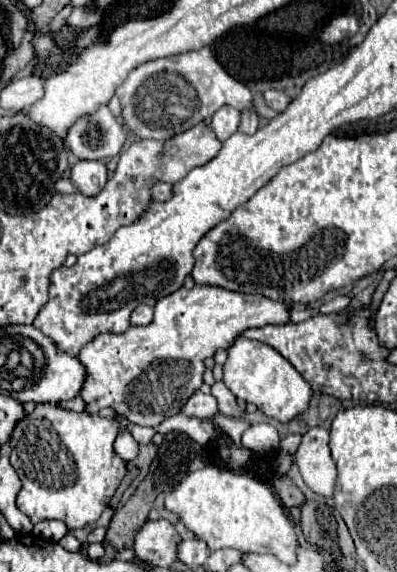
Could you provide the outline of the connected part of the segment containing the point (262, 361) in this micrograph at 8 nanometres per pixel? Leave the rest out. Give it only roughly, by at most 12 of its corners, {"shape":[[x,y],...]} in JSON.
{"shape":[[237,338],[223,382],[283,424],[313,388],[269,344]]}

